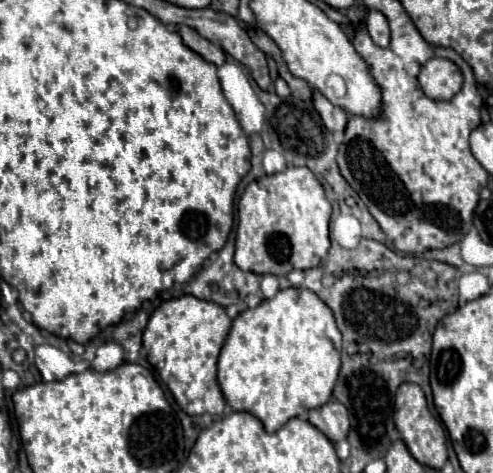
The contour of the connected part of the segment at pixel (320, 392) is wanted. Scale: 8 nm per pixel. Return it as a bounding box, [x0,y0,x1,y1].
[218,287,342,433]

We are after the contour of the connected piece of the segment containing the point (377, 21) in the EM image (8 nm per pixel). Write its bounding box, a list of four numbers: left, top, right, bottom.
[368,9,390,47]

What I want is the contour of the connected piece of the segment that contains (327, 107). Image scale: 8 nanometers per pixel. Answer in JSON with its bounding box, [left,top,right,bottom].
[314,91,348,133]

